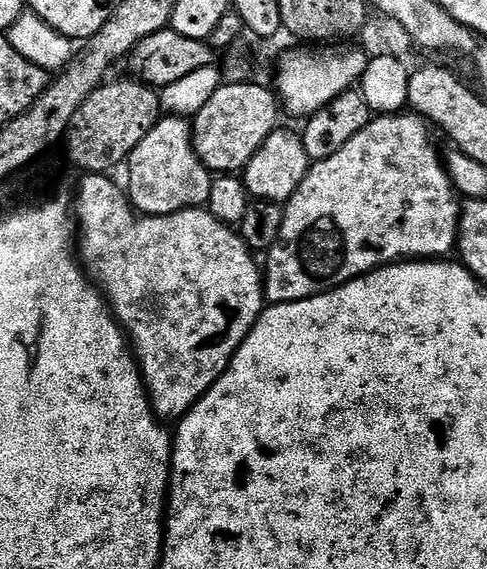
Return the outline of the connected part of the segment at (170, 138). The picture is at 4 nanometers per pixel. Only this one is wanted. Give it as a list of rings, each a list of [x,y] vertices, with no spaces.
[[[163,115],[144,138],[144,142],[140,142],[136,150],[132,150],[128,167],[130,167],[128,199],[141,215],[167,216],[185,208],[209,205],[214,180],[196,154],[189,119],[180,115]]]

